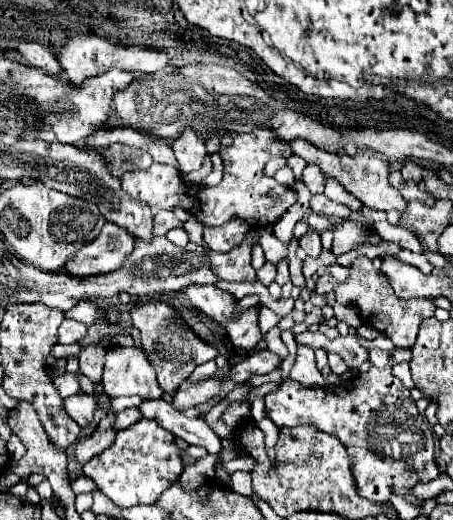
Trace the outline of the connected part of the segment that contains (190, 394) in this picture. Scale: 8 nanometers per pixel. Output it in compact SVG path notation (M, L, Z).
M211 376L207 380L185 380L177 394L173 396L173 406L175 408L191 408L191 406L199 406L199 404L205 404L213 398L217 398L221 394L221 378L217 376Z

